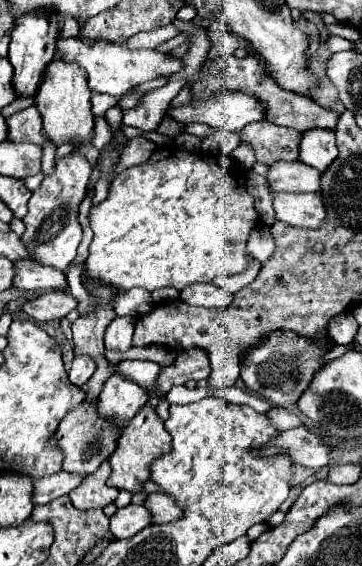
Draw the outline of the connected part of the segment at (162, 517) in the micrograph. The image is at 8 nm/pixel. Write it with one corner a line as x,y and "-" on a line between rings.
153,493
153,495
149,495
145,505
151,507
153,523
173,523
173,521
183,517
181,507
167,493

